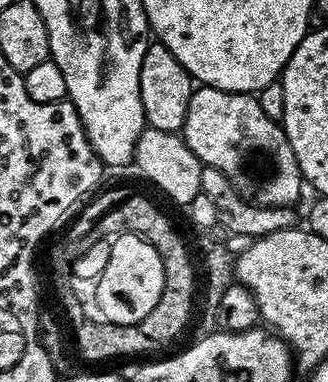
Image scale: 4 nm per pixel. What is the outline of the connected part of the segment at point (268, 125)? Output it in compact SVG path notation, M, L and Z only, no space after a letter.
M209 85L193 88L182 136L201 166L220 169L253 205L295 206L302 186L298 159L294 159L283 124L270 120L262 107L258 107L255 96L222 91Z

